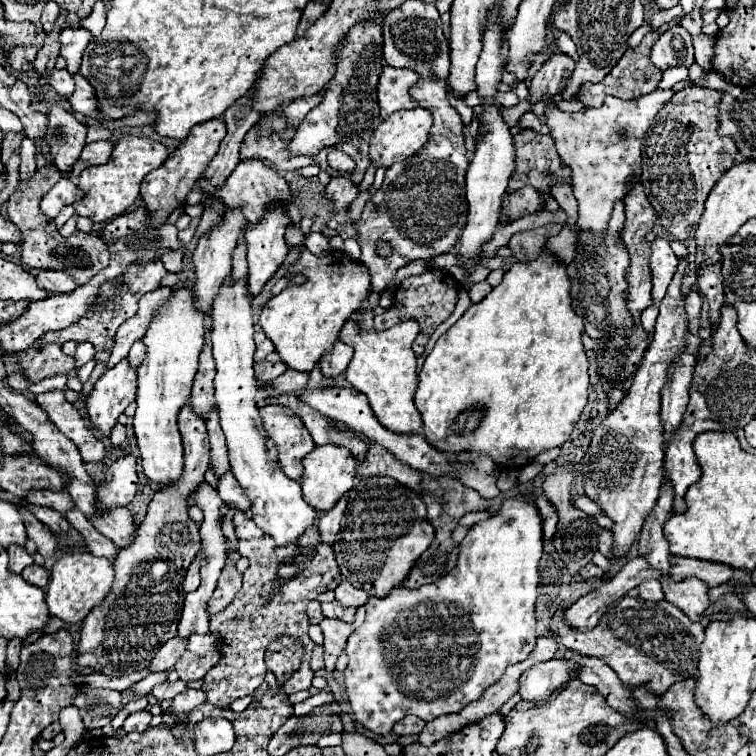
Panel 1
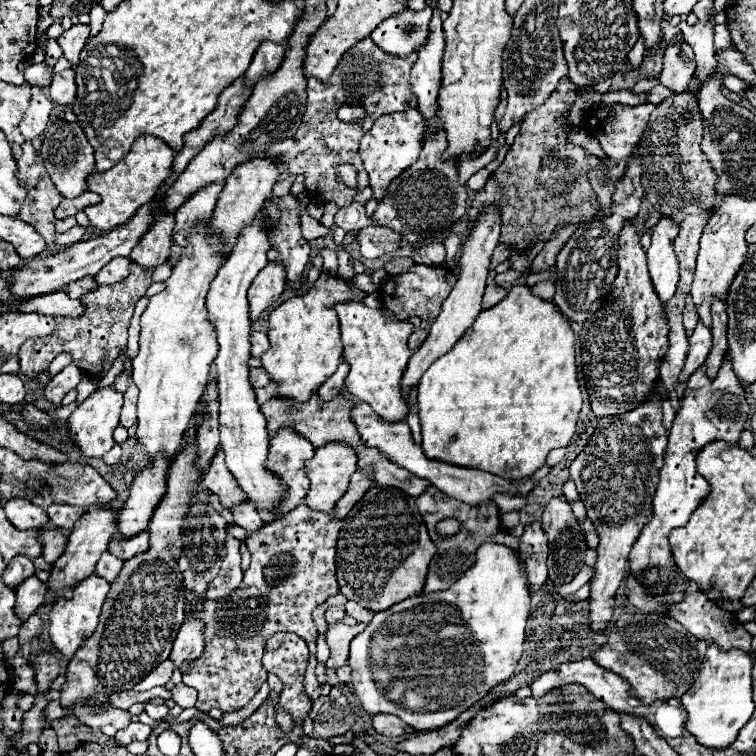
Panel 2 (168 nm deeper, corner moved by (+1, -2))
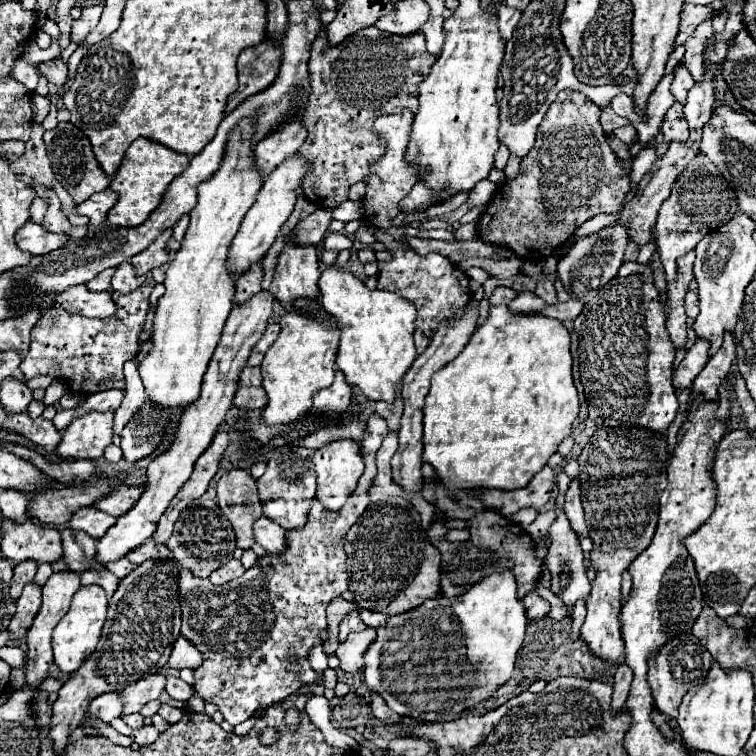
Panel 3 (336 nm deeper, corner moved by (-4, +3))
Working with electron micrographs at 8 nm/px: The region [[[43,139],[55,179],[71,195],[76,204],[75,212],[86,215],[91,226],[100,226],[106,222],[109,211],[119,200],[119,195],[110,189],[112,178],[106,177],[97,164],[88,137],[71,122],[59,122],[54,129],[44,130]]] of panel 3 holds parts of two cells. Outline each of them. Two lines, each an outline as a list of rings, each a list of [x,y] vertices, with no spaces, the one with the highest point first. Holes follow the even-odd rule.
[[[59,122],[54,129],[44,130],[43,139],[55,179],[71,195],[76,206],[84,203],[94,193],[110,188],[112,178],[106,177],[100,169],[88,137],[78,127],[73,126],[71,122]]]
[[[107,188],[105,191],[94,193],[84,203],[76,206],[75,212],[78,215],[86,215],[91,226],[100,226],[106,222],[107,215],[117,200],[119,200],[118,193]]]

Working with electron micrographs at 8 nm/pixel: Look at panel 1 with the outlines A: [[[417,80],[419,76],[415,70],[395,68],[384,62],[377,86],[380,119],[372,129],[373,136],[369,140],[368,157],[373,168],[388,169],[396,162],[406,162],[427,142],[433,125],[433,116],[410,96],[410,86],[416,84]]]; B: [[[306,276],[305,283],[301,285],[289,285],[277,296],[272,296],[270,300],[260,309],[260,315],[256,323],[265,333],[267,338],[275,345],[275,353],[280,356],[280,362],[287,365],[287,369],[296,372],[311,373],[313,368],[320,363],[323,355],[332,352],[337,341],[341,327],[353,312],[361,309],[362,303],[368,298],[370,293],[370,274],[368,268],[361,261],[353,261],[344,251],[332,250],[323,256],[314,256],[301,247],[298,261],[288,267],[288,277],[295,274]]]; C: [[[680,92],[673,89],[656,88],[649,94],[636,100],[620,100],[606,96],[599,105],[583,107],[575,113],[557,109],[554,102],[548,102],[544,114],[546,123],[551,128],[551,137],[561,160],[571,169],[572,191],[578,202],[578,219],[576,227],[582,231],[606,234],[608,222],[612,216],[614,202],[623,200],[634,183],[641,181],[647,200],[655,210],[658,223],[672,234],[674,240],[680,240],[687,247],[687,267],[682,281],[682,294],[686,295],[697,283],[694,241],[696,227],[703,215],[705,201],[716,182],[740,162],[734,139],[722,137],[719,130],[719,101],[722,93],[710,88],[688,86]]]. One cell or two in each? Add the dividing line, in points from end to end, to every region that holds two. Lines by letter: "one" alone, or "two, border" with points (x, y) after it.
A: two, border (419, 106), (399, 109), (379, 121)
B: one
C: two, border (674, 93), (654, 115), (653, 120), (643, 135), (640, 149), (640, 180)

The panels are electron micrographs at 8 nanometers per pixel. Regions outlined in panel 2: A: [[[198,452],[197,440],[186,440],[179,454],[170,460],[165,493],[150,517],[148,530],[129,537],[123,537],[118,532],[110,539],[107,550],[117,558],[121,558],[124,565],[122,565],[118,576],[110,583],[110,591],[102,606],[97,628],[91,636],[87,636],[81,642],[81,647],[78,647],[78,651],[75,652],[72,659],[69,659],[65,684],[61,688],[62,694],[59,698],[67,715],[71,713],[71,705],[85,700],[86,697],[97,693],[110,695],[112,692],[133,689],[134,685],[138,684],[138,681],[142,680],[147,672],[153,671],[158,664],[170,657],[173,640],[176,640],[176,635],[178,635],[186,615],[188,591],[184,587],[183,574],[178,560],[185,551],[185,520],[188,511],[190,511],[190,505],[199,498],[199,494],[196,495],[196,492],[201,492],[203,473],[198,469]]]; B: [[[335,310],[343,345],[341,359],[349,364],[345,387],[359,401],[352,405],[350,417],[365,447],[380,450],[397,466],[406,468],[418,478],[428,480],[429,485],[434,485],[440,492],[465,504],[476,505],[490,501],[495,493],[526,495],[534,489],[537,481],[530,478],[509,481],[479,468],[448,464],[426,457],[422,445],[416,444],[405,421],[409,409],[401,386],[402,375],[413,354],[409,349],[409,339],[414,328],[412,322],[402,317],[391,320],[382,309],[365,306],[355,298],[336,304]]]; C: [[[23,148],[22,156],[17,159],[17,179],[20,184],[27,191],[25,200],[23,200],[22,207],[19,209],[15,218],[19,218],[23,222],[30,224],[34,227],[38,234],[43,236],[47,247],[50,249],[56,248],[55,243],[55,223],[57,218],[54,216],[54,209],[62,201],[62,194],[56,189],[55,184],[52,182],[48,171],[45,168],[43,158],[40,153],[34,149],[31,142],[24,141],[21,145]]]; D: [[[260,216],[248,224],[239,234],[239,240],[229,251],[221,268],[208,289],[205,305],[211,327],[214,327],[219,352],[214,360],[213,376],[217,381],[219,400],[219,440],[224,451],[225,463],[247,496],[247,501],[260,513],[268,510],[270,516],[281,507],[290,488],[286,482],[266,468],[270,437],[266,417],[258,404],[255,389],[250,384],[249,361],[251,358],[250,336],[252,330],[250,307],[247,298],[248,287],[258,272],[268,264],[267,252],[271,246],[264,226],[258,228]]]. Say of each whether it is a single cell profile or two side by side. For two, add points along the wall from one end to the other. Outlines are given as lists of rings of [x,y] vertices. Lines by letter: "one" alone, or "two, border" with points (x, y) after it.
A: two, border (147, 530), (148, 545), (146, 549), (124, 561)
B: two, border (359, 401), (365, 401), (374, 412), (386, 421), (404, 421)
C: one
D: one

